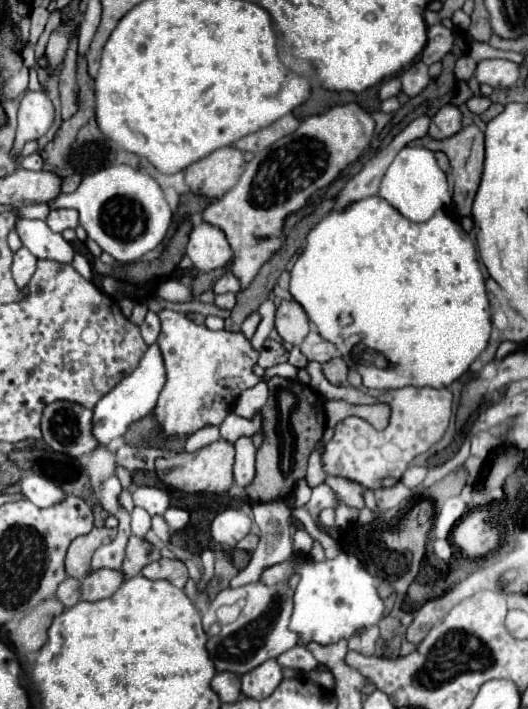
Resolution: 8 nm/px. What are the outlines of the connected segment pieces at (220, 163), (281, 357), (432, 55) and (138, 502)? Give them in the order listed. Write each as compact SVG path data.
M227 146L191 164L185 170L185 180L193 194L221 198L239 182L243 170L245 170L243 152L233 146Z
M265 340L265 344L263 344L263 350L259 352L259 366L261 368L271 368L271 366L275 366L275 364L281 364L281 362L287 362L287 358L289 358L289 354L287 354L287 350L279 344L279 342L275 342L275 340Z
M433 24L429 26L429 32L427 32L429 40L427 40L427 46L425 50L421 52L421 60L431 66L433 62L439 62L453 46L453 32L449 28L445 28L443 24Z
M153 486L135 488L133 490L133 502L135 502L135 506L145 508L151 516L163 514L171 504L169 492L163 490L163 488L153 488Z

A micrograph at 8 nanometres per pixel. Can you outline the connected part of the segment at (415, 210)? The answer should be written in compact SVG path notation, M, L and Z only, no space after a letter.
M405 146L391 166L387 168L379 196L385 198L393 208L397 208L405 218L411 222L425 222L429 220L439 208L451 206L451 194L449 194L449 184L445 172L439 168L435 152L419 146Z

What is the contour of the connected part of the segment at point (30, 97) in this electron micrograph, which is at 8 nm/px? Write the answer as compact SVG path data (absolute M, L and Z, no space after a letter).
M25 92L19 104L19 124L17 124L17 138L13 152L19 154L23 144L29 140L41 138L55 118L55 110L47 94L43 92Z

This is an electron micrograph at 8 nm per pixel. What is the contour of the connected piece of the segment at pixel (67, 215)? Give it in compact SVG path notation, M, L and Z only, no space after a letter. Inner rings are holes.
M51 210L47 216L47 224L53 232L63 232L67 228L77 228L79 216L75 210Z

